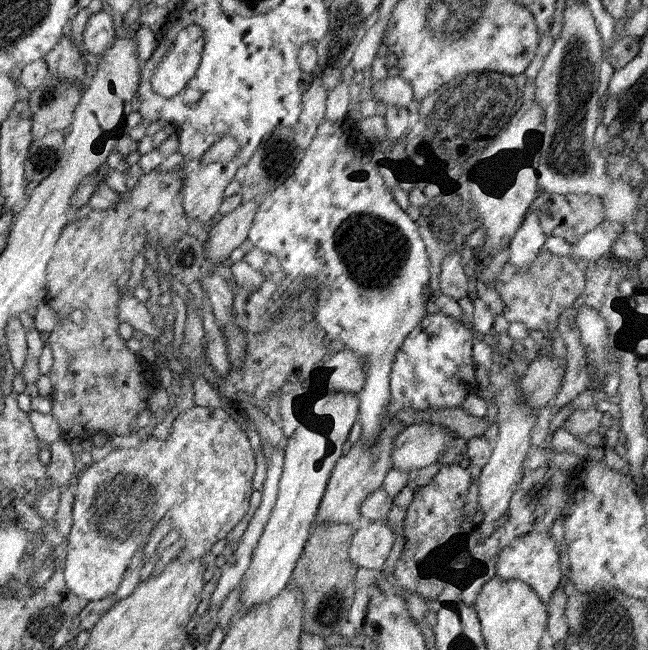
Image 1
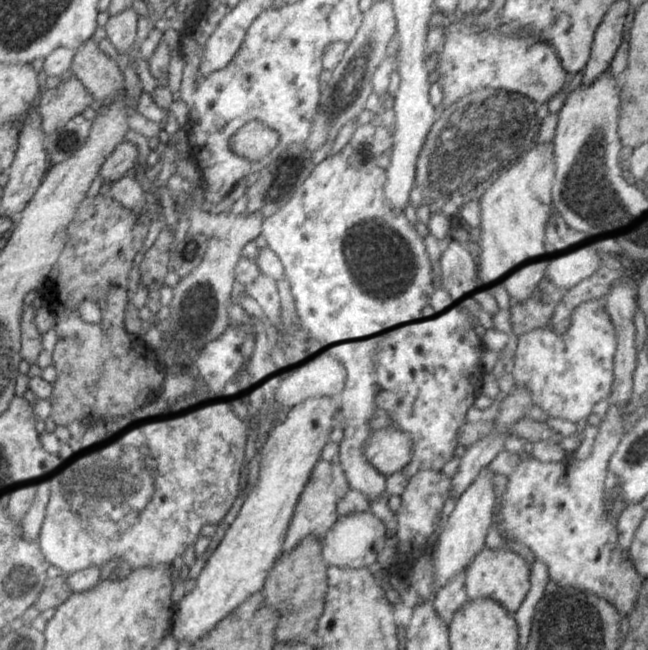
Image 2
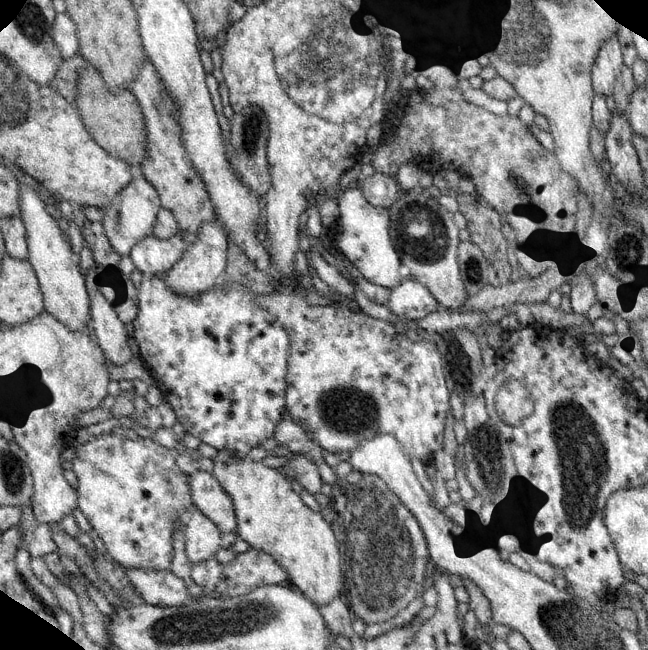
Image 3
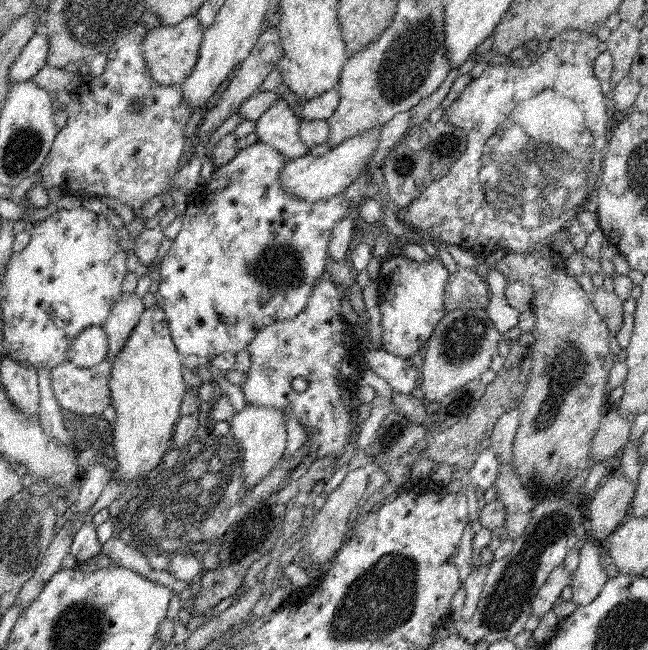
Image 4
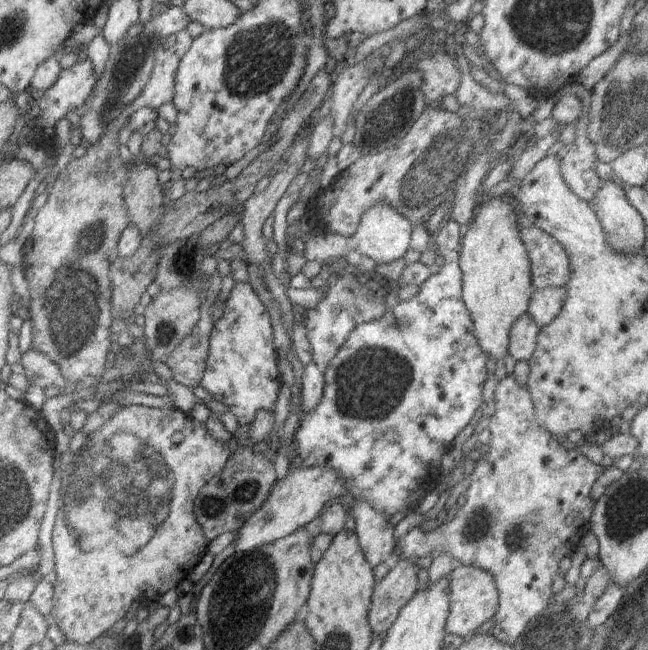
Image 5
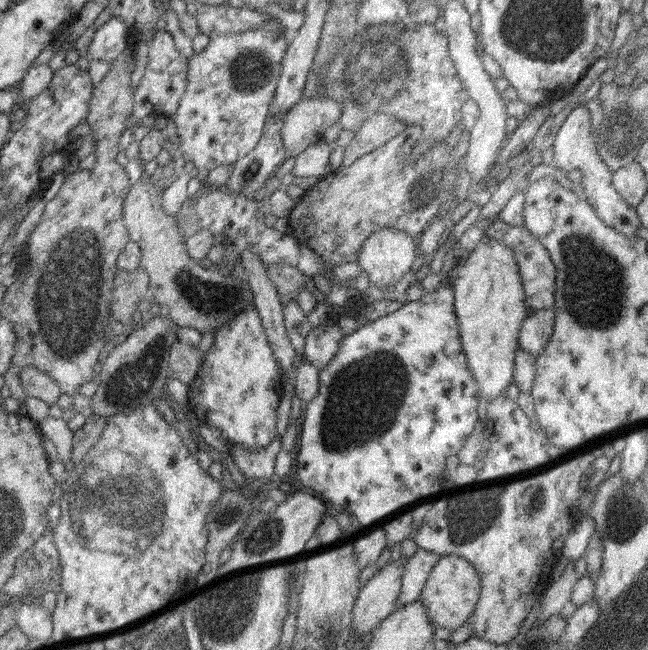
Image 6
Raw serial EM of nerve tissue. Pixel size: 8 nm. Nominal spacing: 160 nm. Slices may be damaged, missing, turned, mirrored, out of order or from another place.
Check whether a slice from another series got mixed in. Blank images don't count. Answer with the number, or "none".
none

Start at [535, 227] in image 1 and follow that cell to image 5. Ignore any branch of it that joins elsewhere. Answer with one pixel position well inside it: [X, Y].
[523, 338]

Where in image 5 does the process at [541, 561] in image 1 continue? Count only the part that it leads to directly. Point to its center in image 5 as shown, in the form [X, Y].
[473, 597]

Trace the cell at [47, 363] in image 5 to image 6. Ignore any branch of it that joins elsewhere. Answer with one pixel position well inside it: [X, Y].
[35, 382]

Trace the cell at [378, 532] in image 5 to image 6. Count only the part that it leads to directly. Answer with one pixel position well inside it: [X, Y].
[370, 543]

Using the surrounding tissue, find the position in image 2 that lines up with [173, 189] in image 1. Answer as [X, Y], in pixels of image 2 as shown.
[187, 182]

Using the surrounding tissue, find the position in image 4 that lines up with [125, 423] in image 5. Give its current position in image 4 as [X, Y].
[526, 233]

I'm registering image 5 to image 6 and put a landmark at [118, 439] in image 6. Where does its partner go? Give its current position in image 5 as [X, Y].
[115, 432]

